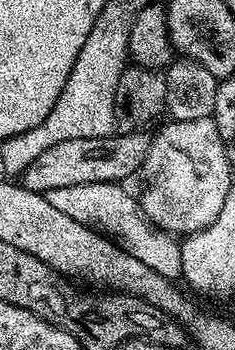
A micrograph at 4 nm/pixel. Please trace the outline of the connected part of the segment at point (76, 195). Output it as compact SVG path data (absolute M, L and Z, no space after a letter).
M119 182L82 184L53 190L46 193L46 197L49 202L53 202L53 206L57 206L57 210L69 214L69 218L79 220L88 226L94 226L106 233L108 237L116 236L116 238L111 238L118 241L131 255L145 262L145 266L159 272L161 278L172 282L178 281L183 275L183 267L181 266L181 250L176 237L172 233L162 232L161 229L151 224L143 215L138 199L134 195L131 197L123 188L126 187Z

